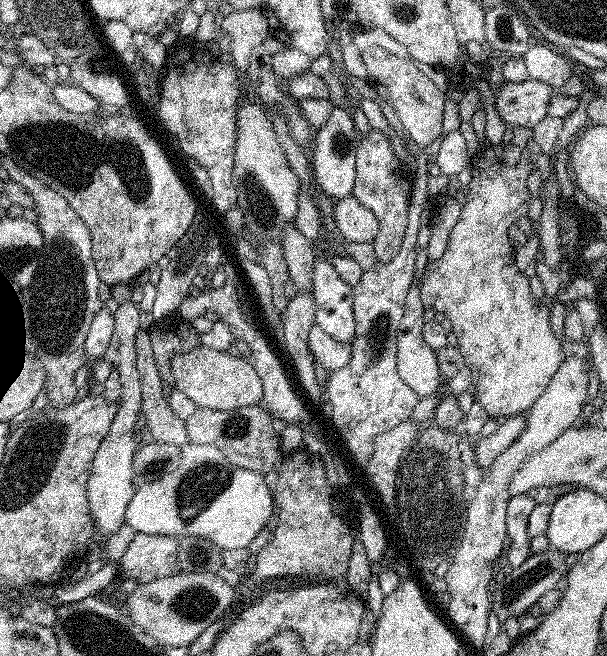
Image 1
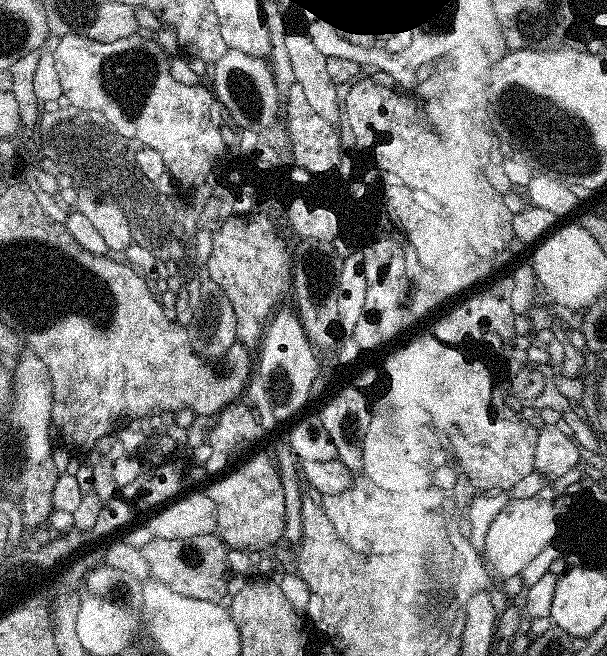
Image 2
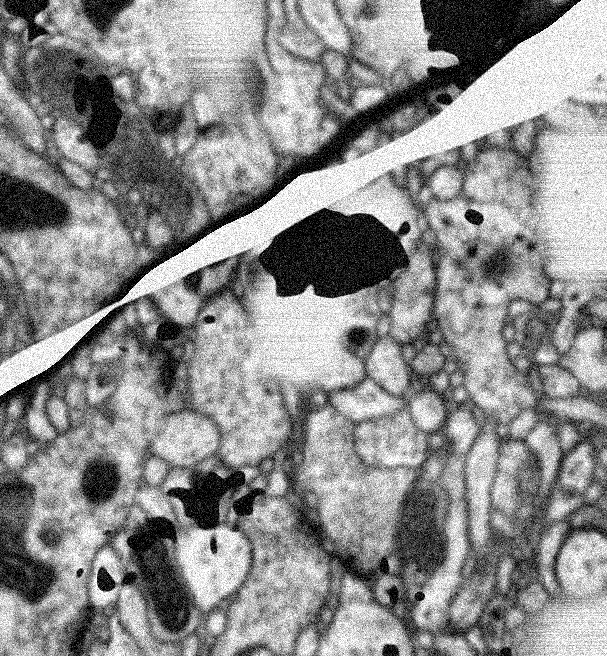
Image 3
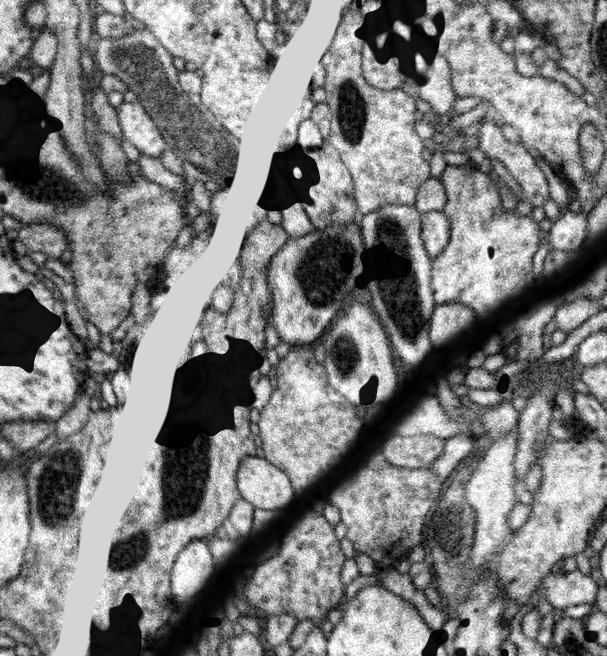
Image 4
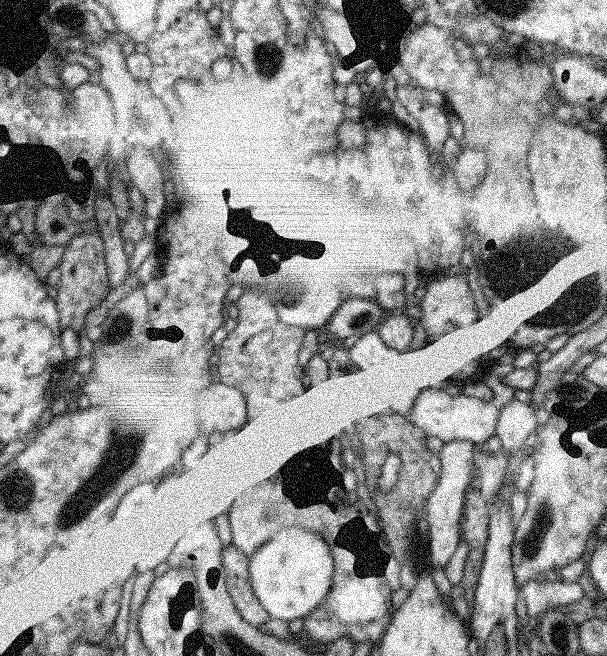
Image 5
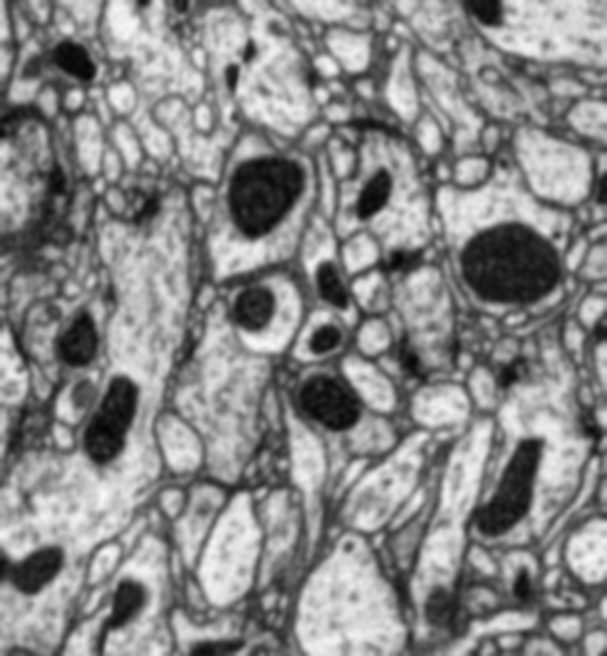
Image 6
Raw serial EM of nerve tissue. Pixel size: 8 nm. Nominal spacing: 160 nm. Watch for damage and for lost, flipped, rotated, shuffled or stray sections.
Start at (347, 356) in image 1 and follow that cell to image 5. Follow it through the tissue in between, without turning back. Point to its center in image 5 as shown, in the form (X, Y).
(452, 418)

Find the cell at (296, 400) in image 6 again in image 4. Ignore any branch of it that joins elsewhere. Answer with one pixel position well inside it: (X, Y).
(380, 503)

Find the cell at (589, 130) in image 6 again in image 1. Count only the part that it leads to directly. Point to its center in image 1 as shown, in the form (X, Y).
(543, 65)

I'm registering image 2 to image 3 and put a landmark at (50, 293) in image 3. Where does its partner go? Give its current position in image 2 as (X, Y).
(76, 382)

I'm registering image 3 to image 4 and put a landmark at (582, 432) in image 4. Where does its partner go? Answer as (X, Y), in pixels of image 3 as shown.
(536, 420)

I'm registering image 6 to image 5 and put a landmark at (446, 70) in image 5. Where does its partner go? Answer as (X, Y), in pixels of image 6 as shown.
(443, 89)

